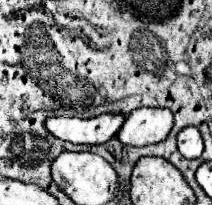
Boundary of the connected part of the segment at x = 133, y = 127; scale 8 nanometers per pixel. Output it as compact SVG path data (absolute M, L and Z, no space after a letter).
M142 107L142 109L132 111L126 117L116 137L120 139L122 145L134 145L134 147L152 145L168 137L172 123L174 123L174 117L168 109Z

